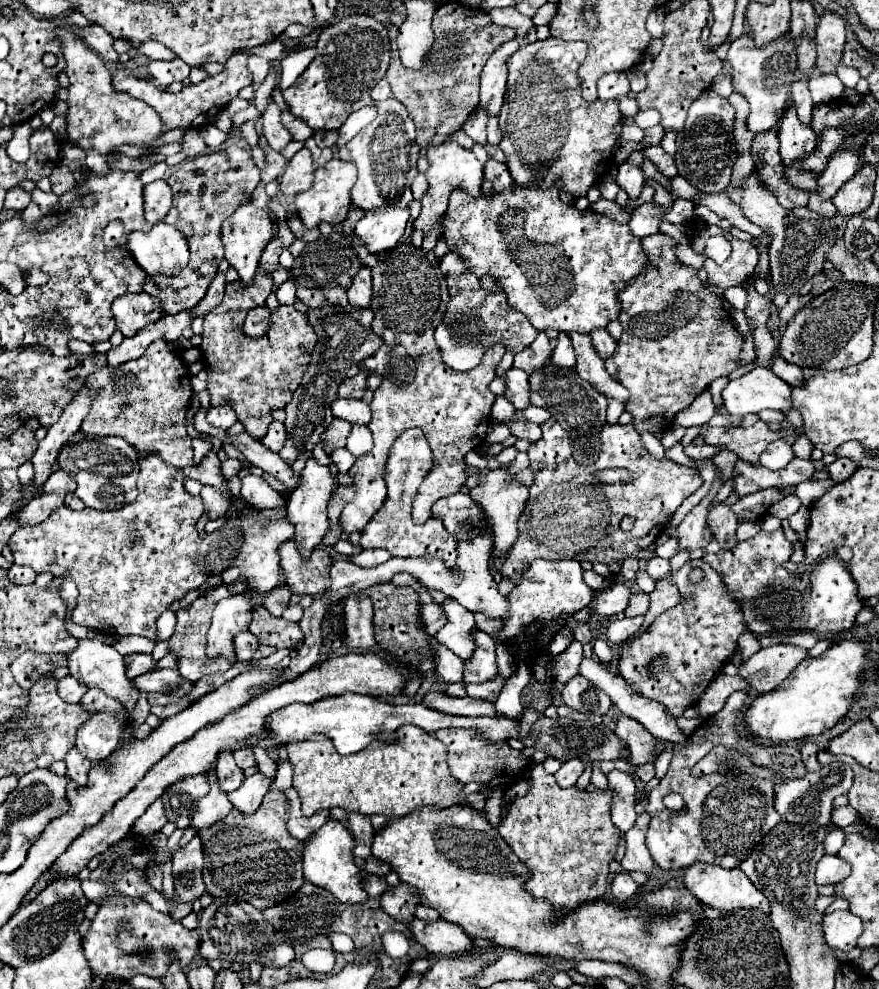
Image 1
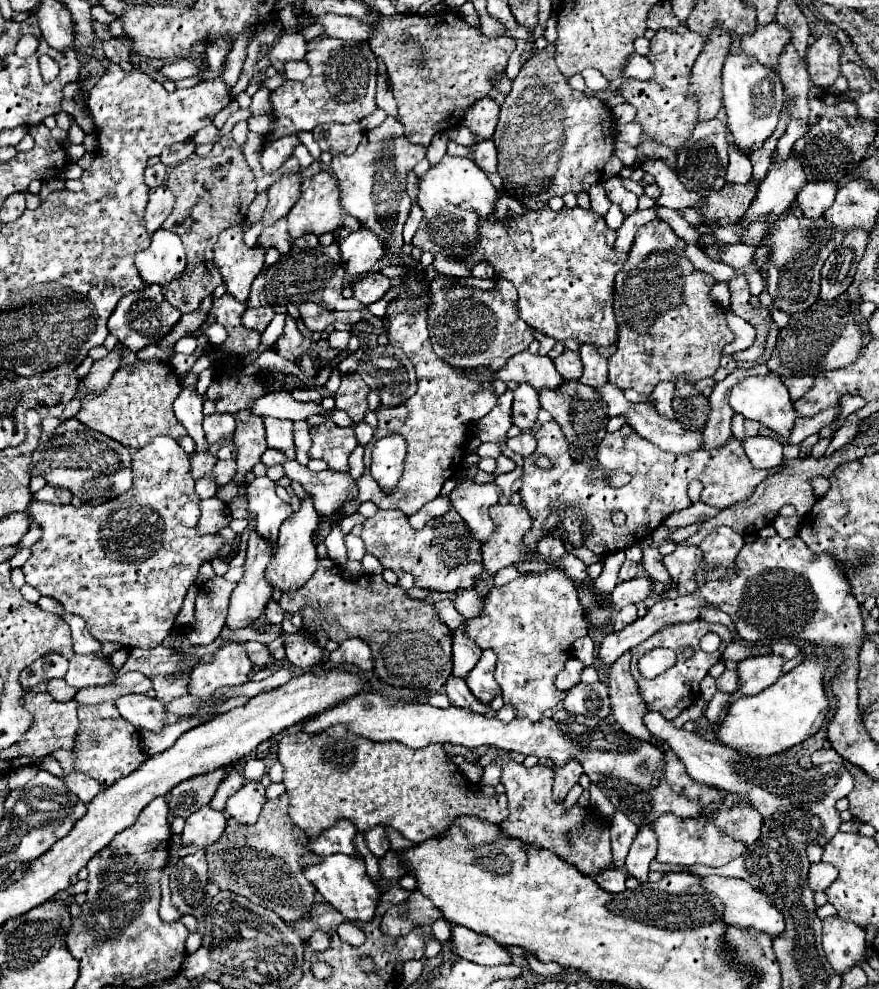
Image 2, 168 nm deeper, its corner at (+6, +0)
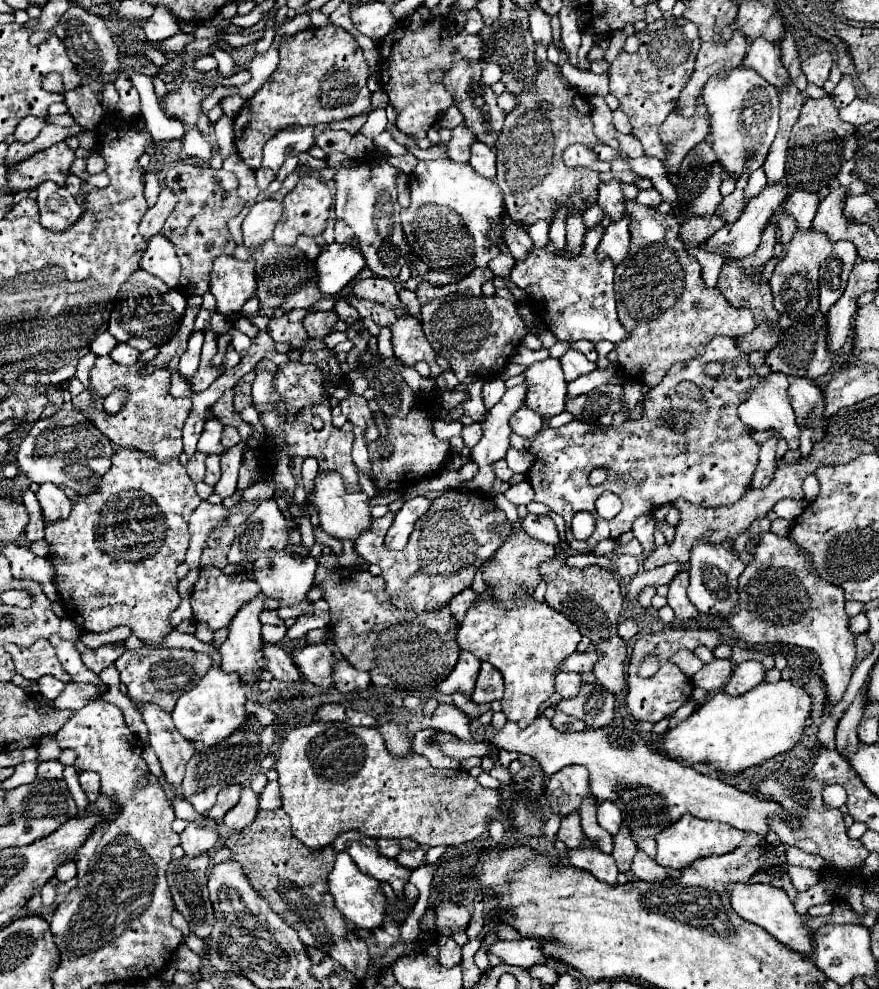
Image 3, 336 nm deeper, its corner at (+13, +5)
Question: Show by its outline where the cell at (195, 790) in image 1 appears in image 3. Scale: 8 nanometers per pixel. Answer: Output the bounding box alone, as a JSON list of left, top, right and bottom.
[182,729,260,815]

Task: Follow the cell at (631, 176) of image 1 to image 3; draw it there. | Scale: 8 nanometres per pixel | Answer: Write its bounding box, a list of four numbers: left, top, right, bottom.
[598,181,624,221]

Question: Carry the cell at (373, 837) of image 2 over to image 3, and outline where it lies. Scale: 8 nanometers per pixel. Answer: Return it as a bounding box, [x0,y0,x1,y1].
[378,839,402,857]

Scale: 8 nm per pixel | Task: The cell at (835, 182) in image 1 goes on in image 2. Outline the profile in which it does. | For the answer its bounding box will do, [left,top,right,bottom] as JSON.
[797,180,837,218]

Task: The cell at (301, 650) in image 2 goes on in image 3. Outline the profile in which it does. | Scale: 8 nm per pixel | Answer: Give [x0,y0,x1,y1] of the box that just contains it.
[292,643,334,687]

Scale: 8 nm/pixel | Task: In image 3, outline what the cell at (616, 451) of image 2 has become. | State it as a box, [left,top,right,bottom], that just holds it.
[526,337,764,553]

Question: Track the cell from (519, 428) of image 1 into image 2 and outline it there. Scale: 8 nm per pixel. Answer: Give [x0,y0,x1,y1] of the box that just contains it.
[507,432,535,456]

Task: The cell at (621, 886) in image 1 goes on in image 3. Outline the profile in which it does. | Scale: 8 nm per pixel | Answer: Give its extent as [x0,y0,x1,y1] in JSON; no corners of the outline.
[560,847,618,883]

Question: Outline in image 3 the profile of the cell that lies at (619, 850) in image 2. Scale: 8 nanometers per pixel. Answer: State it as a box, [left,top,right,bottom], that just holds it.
[614,827,636,873]

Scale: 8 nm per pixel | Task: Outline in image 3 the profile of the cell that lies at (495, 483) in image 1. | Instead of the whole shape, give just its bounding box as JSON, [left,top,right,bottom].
[484,529,556,601]

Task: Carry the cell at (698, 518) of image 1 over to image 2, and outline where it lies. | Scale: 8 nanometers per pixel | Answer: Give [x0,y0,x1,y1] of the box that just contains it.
[663,542,703,594]

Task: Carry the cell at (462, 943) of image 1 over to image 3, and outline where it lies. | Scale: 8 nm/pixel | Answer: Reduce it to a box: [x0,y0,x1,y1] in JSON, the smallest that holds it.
[488,939,548,969]

